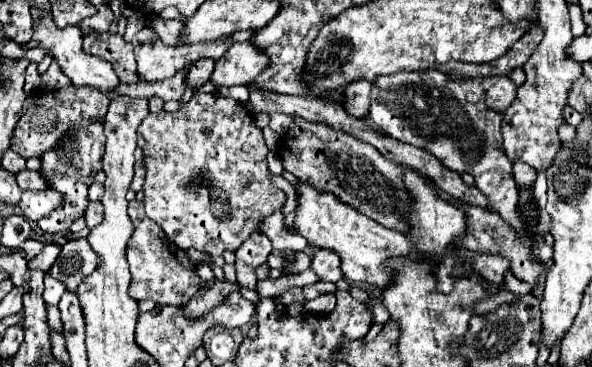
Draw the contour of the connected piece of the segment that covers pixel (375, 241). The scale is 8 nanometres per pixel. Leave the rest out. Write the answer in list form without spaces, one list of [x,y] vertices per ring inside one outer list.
[[[298,181],[294,185],[298,195],[298,207],[294,217],[294,231],[308,239],[310,245],[316,245],[318,249],[330,249],[340,255],[340,267],[348,281],[354,283],[370,283],[374,287],[384,287],[390,281],[388,271],[384,269],[386,257],[406,255],[412,249],[412,243],[398,231],[386,229],[380,223],[372,221],[370,217],[364,217],[360,211],[356,211],[350,205],[344,205],[342,201],[336,201],[332,193],[320,193],[318,189],[312,189],[312,185],[304,185]]]

